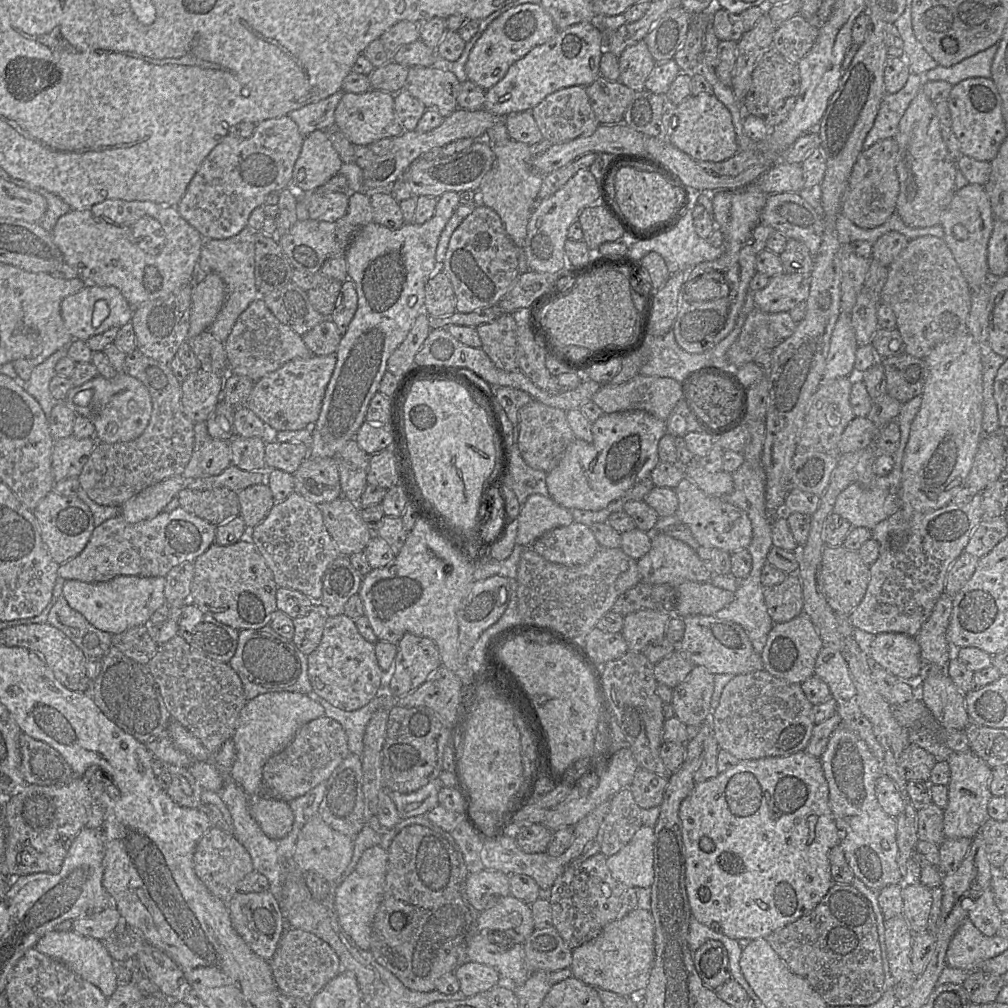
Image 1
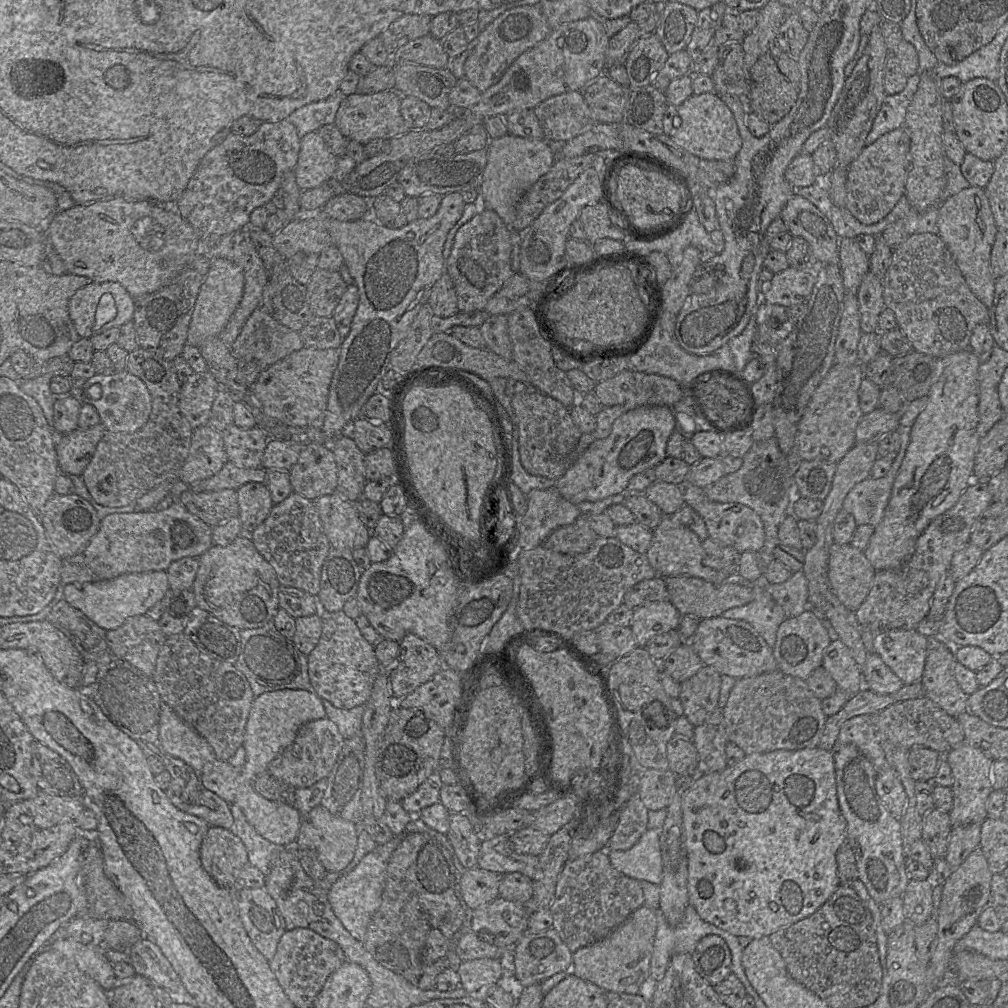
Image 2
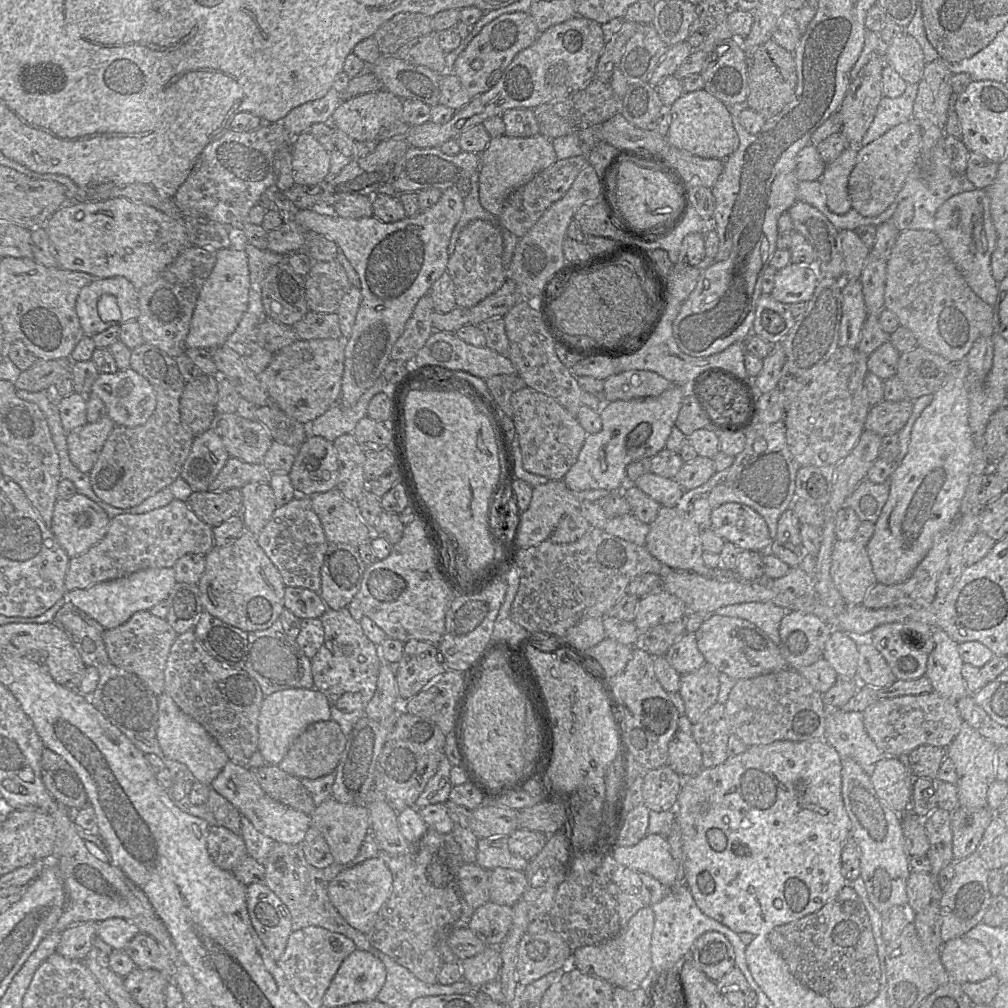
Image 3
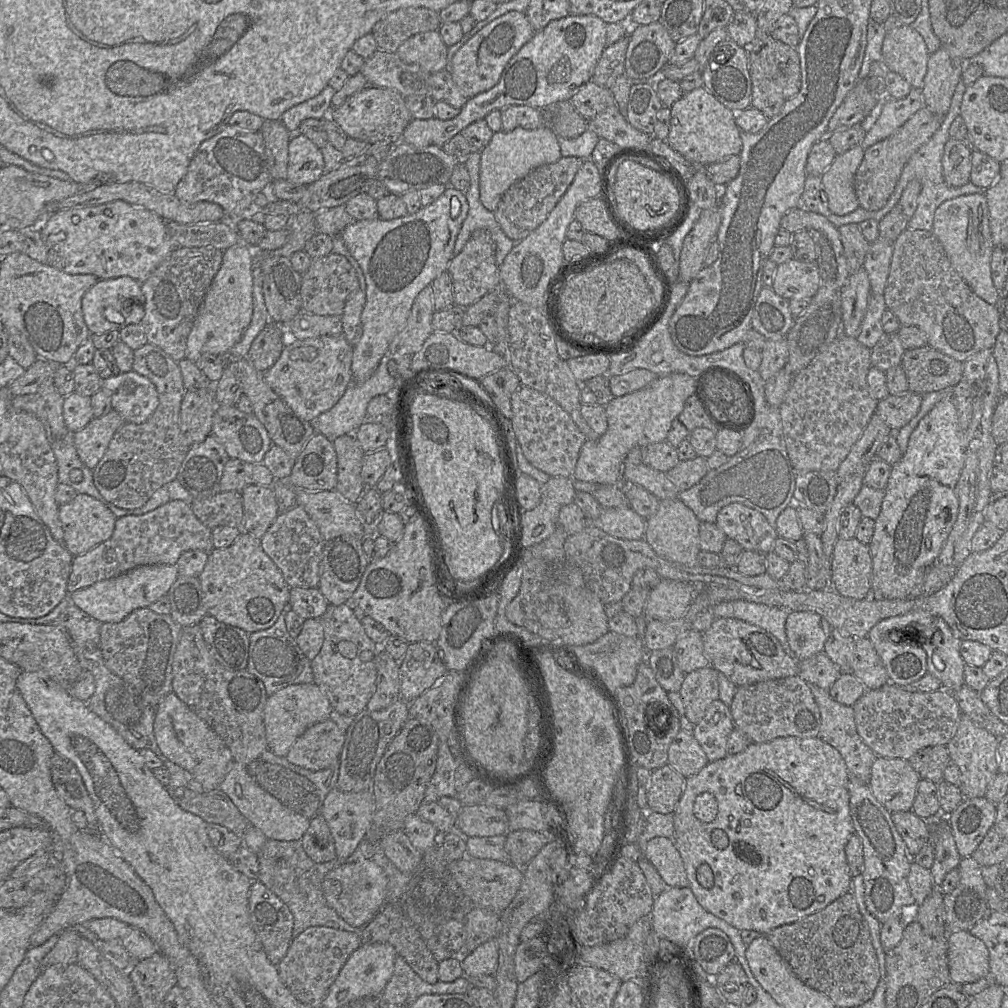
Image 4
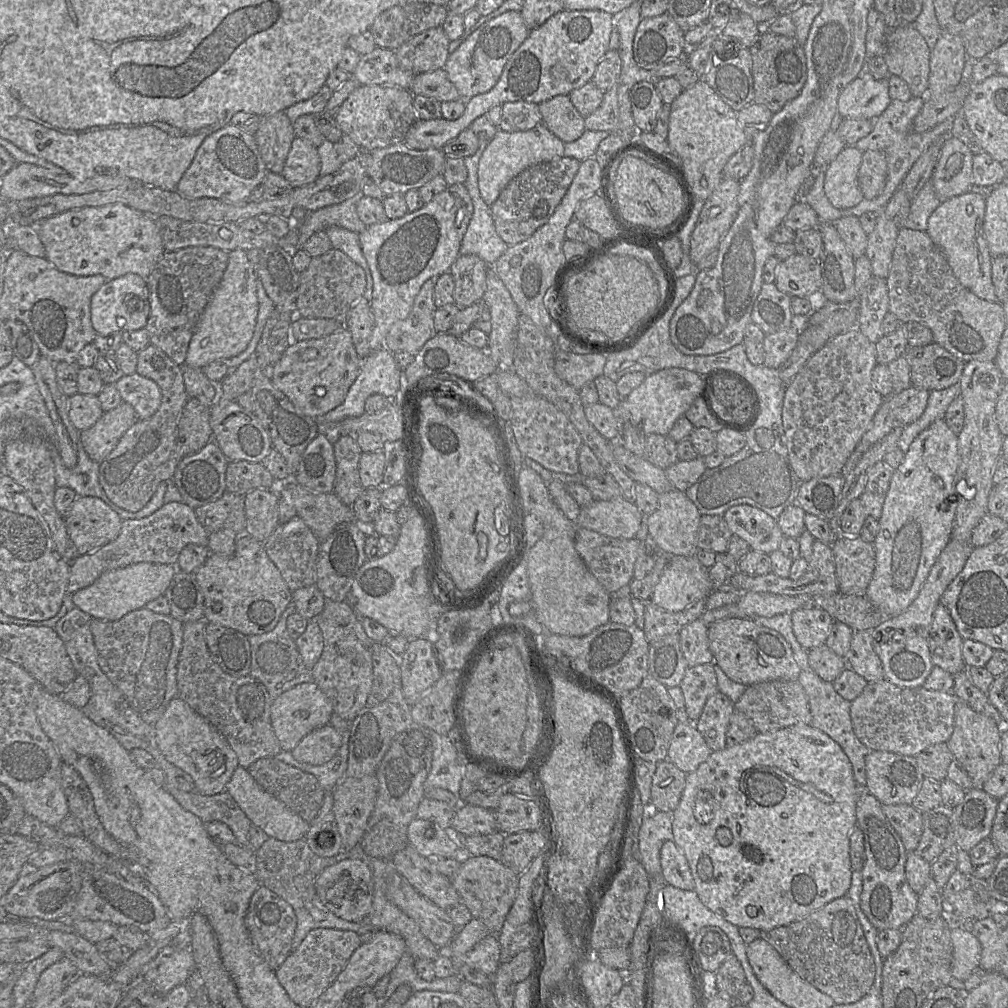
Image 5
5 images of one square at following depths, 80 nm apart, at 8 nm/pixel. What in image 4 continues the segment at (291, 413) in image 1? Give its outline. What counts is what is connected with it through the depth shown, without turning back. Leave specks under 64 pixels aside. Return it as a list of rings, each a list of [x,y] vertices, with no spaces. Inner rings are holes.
[[[343,334],[305,340],[296,340],[288,336],[279,359],[264,373],[264,379],[298,416],[313,422],[320,414],[331,409],[353,382],[352,358],[353,346]]]

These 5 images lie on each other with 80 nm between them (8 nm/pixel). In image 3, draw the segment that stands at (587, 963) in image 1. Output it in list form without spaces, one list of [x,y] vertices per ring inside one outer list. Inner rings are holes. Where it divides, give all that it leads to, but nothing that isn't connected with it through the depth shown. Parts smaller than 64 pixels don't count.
[[[652,907],[641,908],[614,937],[572,951],[569,966],[574,966],[582,973],[601,978],[613,986],[638,988],[652,968],[650,944],[653,927]]]

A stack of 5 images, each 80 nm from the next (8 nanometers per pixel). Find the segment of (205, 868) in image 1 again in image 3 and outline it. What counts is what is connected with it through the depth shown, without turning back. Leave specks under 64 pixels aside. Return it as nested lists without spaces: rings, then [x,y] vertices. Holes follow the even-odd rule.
[[[209,825],[207,851],[219,868],[232,872],[247,855],[243,838],[222,826]]]

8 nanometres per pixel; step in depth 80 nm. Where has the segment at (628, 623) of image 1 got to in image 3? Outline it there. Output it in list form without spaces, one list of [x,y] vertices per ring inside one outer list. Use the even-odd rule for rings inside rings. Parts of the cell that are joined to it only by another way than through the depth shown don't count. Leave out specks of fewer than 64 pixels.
[[[664,590],[659,594],[648,595],[640,599],[637,604],[634,624],[640,633],[641,639],[643,633],[650,628],[680,620],[687,613],[684,602]]]

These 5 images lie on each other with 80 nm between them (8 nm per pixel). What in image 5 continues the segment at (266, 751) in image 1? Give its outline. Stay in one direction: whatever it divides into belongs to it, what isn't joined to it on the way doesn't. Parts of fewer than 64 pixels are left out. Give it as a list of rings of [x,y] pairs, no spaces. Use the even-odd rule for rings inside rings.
[[[312,681],[298,684],[272,700],[270,721],[282,751],[290,752],[312,730],[329,724],[333,712],[329,698]]]

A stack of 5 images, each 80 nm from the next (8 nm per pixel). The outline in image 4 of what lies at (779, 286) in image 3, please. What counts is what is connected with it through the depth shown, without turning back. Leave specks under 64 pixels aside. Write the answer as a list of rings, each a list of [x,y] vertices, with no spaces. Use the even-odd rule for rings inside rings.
[[[791,258],[777,266],[773,290],[789,300],[811,300],[822,285],[815,262],[802,262]]]

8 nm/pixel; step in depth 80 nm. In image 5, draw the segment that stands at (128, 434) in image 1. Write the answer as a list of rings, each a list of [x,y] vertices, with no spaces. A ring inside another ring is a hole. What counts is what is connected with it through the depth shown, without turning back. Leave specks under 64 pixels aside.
[[[137,373],[123,376],[114,385],[120,393],[122,402],[134,408],[138,420],[154,415],[161,404],[158,385]]]

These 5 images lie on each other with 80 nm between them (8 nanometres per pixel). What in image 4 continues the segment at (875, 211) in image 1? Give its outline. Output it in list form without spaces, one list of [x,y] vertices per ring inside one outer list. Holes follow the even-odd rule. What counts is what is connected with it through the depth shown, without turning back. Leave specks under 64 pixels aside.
[[[922,107],[889,137],[865,149],[863,160],[854,179],[859,207],[867,211],[877,211],[885,206],[896,187],[904,166],[912,155],[933,136],[940,127],[941,120],[942,118]]]

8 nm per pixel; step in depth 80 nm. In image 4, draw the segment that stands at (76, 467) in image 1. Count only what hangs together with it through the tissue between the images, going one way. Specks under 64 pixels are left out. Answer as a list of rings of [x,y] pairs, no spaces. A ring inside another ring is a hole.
[[[116,411],[91,420],[81,430],[71,433],[72,440],[81,462],[94,469],[103,457],[115,432],[124,424]]]

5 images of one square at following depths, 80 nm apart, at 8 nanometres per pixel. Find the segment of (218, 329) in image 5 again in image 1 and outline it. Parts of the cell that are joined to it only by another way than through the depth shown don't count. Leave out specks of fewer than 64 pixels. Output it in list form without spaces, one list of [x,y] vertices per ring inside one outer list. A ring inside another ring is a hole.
[[[216,273],[207,274],[193,287],[188,340],[208,330],[221,310],[225,299],[225,283]]]

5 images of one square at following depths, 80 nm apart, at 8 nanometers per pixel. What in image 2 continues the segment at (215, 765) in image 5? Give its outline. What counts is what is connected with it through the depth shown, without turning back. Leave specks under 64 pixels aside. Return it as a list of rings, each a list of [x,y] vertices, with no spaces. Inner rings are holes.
[[[163,701],[159,718],[159,741],[164,751],[186,762],[198,775],[200,775],[207,764],[217,760],[214,750],[209,743]]]

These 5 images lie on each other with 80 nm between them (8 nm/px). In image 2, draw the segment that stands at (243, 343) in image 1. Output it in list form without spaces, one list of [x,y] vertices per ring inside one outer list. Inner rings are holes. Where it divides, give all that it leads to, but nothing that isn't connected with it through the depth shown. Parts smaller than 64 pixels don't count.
[[[260,306],[246,320],[230,349],[237,360],[256,360],[264,369],[303,347],[298,332],[281,324]]]

